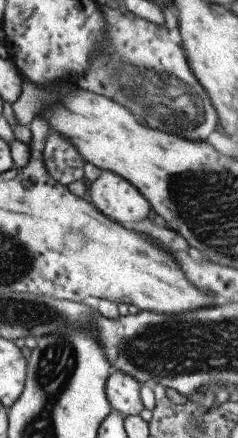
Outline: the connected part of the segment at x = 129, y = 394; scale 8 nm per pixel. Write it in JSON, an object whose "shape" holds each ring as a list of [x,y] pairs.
{"shape":[[[112,371],[105,381],[104,394],[109,402],[110,409],[117,411],[123,417],[138,415],[144,408],[139,398],[139,388],[142,384],[137,383],[133,377]]]}

